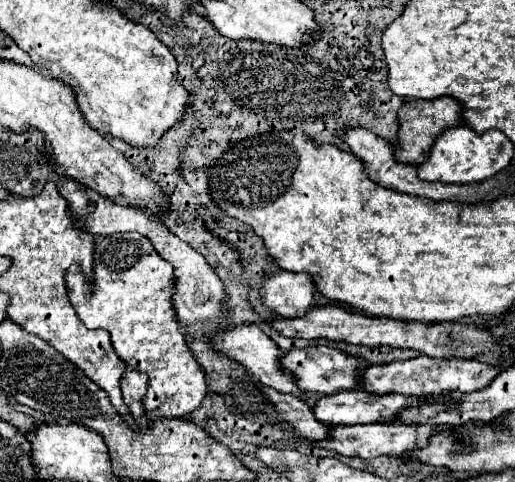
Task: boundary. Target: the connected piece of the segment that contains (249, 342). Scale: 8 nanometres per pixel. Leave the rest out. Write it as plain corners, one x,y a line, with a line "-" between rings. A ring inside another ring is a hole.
236,325
236,327
230,327
230,329
220,331
218,335
214,335
212,341
214,341
214,349
216,349
216,351
228,355
232,361
242,363
250,373
256,375
256,379
258,379
262,385
274,387
274,389
280,391
280,393
298,395
298,397
304,399
310,407
314,407
314,403
318,403
318,399
324,397
324,395
320,395
320,393
304,393
304,391
300,391
298,381
294,379
294,375
288,375
288,371
284,371
284,369
280,367
282,349
280,349
258,325

